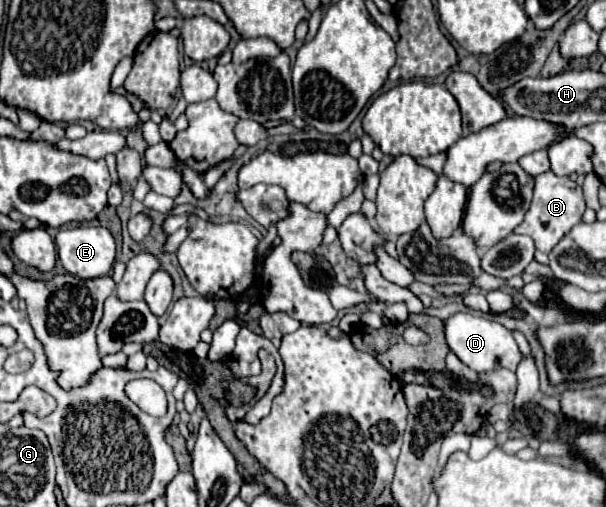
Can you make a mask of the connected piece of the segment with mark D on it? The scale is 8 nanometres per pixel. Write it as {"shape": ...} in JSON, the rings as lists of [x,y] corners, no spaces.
{"shape":[[[482,312],[457,313],[449,316],[445,320],[445,342],[449,346],[451,352],[455,352],[455,356],[469,366],[475,372],[491,372],[497,368],[509,368],[509,370],[517,370],[519,362],[521,362],[521,352],[519,346],[511,334],[511,330],[507,330],[505,326],[501,326],[494,320],[485,318]]]}

